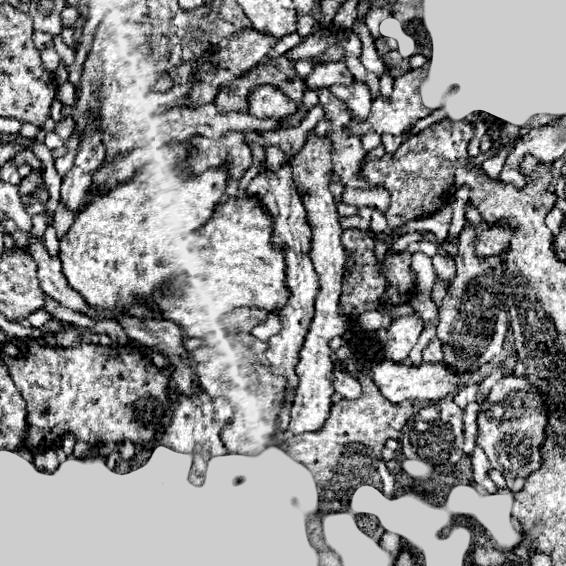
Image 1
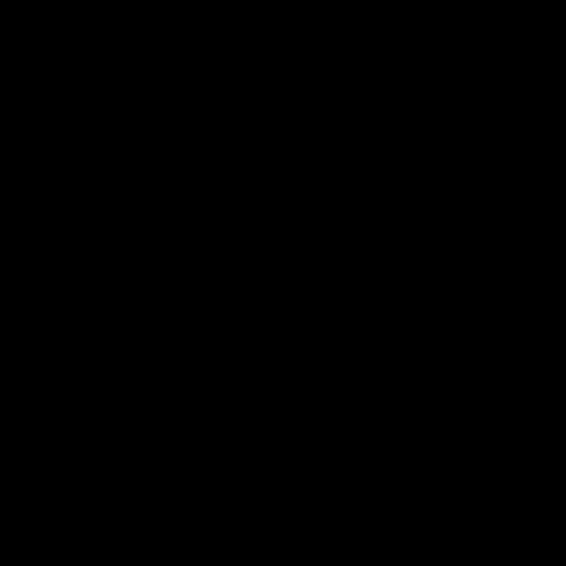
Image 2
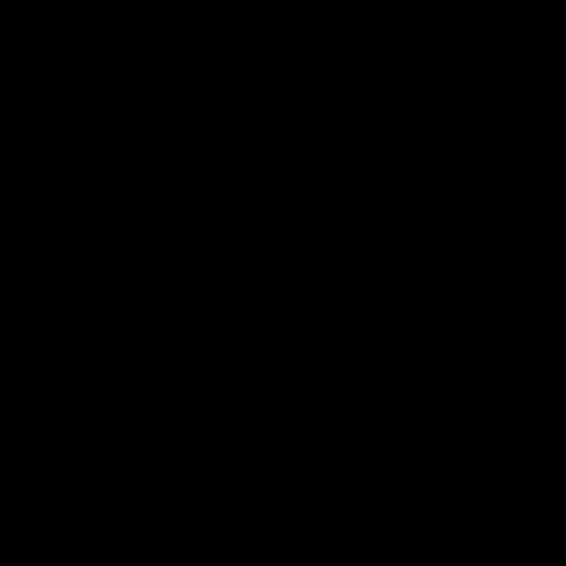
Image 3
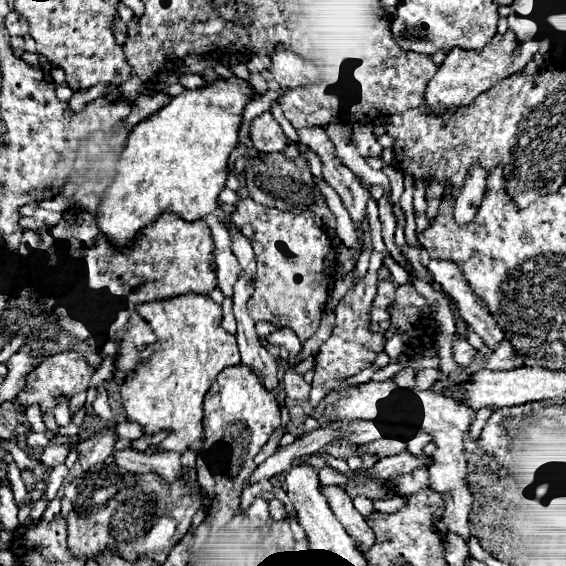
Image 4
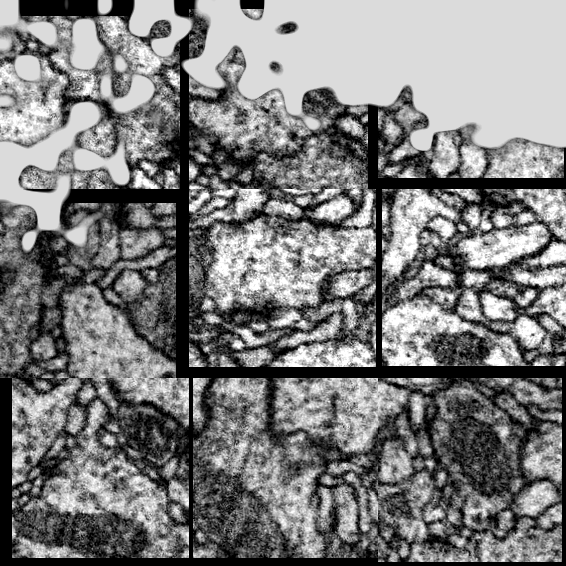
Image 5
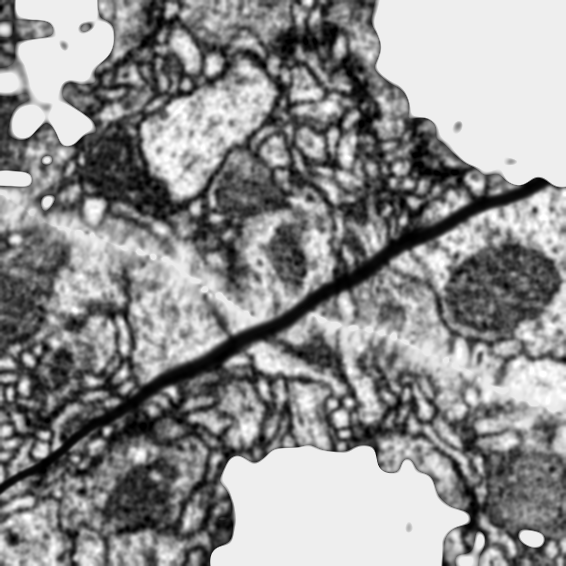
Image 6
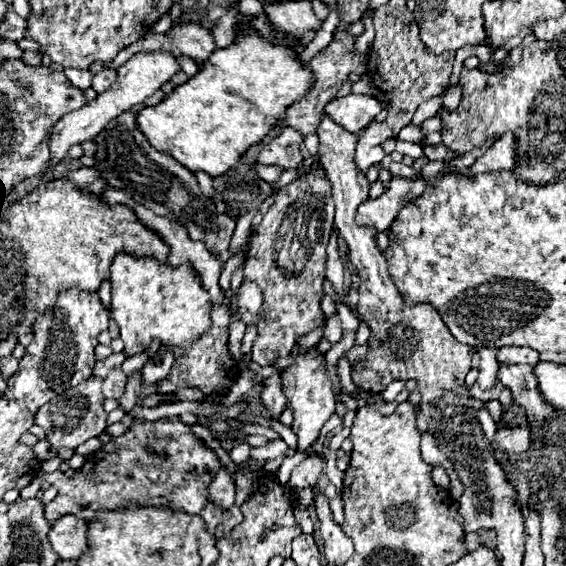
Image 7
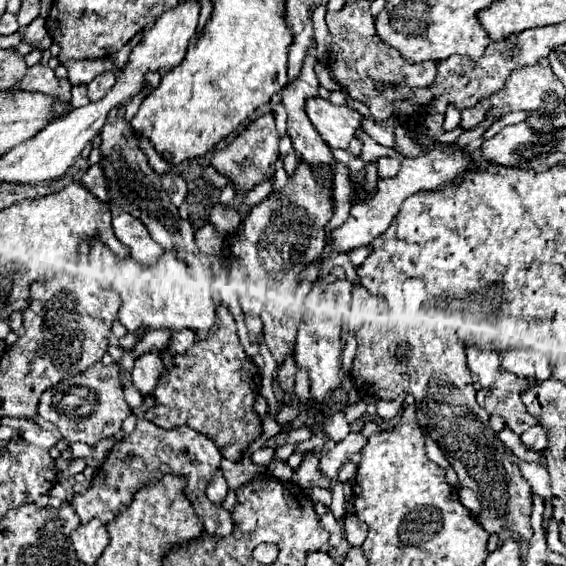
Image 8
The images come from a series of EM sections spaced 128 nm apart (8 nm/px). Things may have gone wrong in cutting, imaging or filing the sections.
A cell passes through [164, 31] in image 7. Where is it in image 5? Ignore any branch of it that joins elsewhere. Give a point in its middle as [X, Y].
[44, 348]

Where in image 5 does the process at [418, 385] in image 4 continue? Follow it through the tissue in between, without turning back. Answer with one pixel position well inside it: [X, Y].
[393, 133]

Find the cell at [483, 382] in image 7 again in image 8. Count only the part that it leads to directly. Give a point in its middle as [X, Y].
[486, 365]

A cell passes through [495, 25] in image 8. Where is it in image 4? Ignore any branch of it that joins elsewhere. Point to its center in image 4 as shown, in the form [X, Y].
[465, 75]

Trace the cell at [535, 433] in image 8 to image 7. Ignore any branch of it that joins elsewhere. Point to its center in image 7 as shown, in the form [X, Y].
[514, 442]

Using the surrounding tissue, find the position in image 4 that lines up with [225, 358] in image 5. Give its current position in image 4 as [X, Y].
[195, 237]

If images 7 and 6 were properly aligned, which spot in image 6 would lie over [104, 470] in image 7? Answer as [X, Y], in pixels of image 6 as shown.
[105, 465]

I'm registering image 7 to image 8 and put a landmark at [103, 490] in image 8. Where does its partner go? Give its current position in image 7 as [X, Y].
[82, 483]

